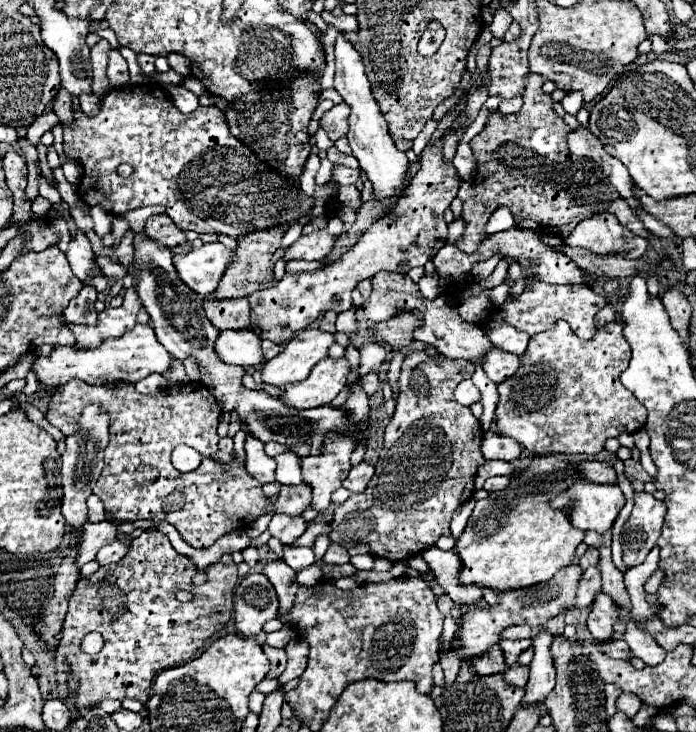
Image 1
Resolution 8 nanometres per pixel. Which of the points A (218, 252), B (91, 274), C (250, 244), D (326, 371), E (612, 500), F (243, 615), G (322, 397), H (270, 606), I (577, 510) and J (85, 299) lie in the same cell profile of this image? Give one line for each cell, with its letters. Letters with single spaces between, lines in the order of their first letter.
A
B
C
D G
E I
F H
J

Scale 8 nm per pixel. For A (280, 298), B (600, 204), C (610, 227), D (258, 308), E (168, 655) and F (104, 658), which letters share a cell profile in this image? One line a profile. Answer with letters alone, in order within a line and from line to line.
A D
B
C
E F

